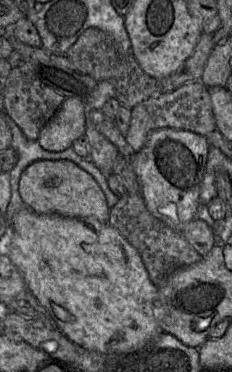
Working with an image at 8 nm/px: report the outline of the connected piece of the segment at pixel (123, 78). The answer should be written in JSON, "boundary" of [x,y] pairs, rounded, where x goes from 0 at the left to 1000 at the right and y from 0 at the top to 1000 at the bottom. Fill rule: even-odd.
{"boundary":[[[388,75],[358,86],[280,148],[353,196],[392,204],[418,220],[478,220],[496,239],[496,263],[526,285],[569,293],[651,261],[733,250],[815,220],[862,218],[918,126],[918,94],[871,89],[819,153],[759,194],[707,210],[664,210],[629,199],[573,142],[517,145],[483,99],[422,75]]]}

